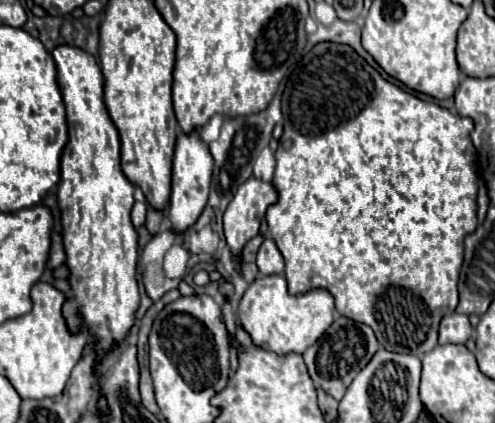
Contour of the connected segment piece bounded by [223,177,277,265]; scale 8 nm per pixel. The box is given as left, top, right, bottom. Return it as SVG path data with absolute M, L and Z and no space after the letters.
M247 179L235 193L223 213L225 241L235 265L241 263L241 251L249 239L259 233L265 209L277 201L277 191L261 179Z

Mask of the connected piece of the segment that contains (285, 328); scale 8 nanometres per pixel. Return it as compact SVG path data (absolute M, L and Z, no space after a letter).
M269 275L255 279L251 287L245 291L241 303L239 303L239 321L243 323L243 329L253 337L253 343L269 349L277 355L287 353L303 353L307 347L311 347L325 329L333 323L333 295L327 289L311 289L307 293L289 295L287 281L283 275Z

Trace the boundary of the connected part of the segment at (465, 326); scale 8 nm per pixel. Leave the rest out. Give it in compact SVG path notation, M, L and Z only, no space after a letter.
M451 313L447 317L441 319L439 325L439 343L465 343L471 337L471 323L467 319L467 315L461 313Z

